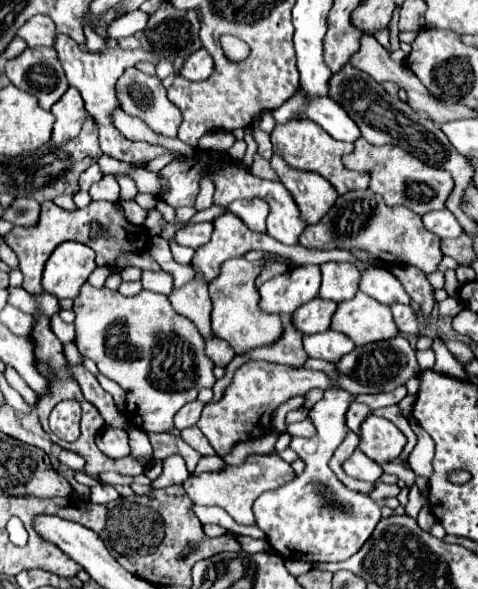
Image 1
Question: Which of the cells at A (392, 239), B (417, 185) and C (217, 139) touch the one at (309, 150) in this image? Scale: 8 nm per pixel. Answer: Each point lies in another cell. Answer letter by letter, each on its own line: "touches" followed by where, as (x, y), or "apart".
A: touches (353, 190)
B: touches (355, 169)
C: apart

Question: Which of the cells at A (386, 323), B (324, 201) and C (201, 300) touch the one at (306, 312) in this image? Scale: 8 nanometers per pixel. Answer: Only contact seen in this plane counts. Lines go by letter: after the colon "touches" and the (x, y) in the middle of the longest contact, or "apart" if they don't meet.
A: touches (333, 315)
B: apart
C: apart

